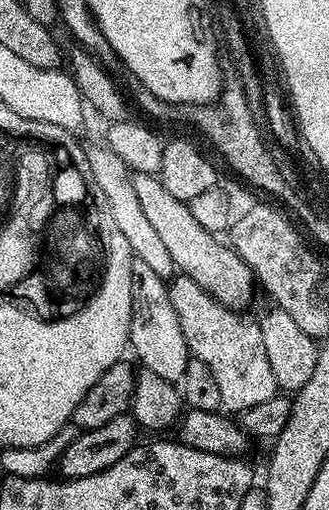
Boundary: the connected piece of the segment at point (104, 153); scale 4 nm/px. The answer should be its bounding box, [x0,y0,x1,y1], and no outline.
[85,145,176,280]

